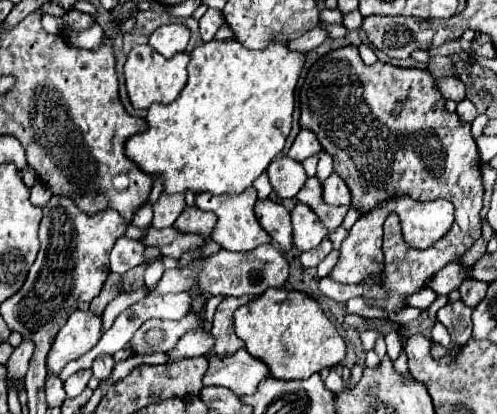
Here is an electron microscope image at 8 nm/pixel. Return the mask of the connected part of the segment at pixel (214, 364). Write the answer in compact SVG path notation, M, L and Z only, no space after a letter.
M244 348L232 356L208 354L208 372L204 374L204 386L222 386L230 388L238 396L256 392L260 380L268 376L268 368L250 356Z

